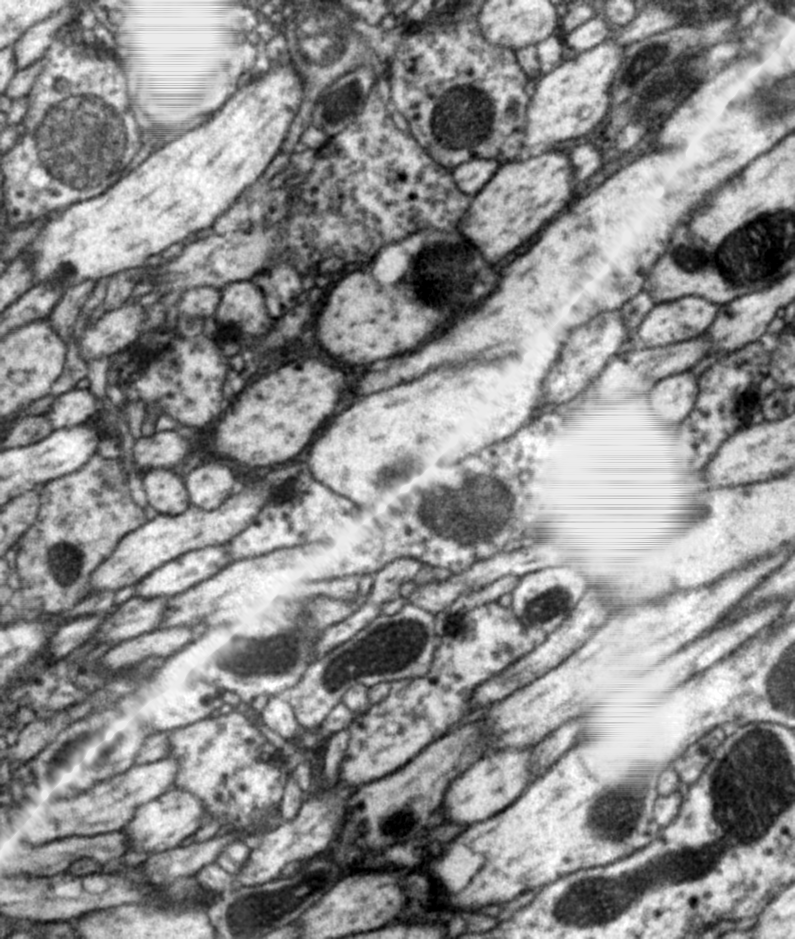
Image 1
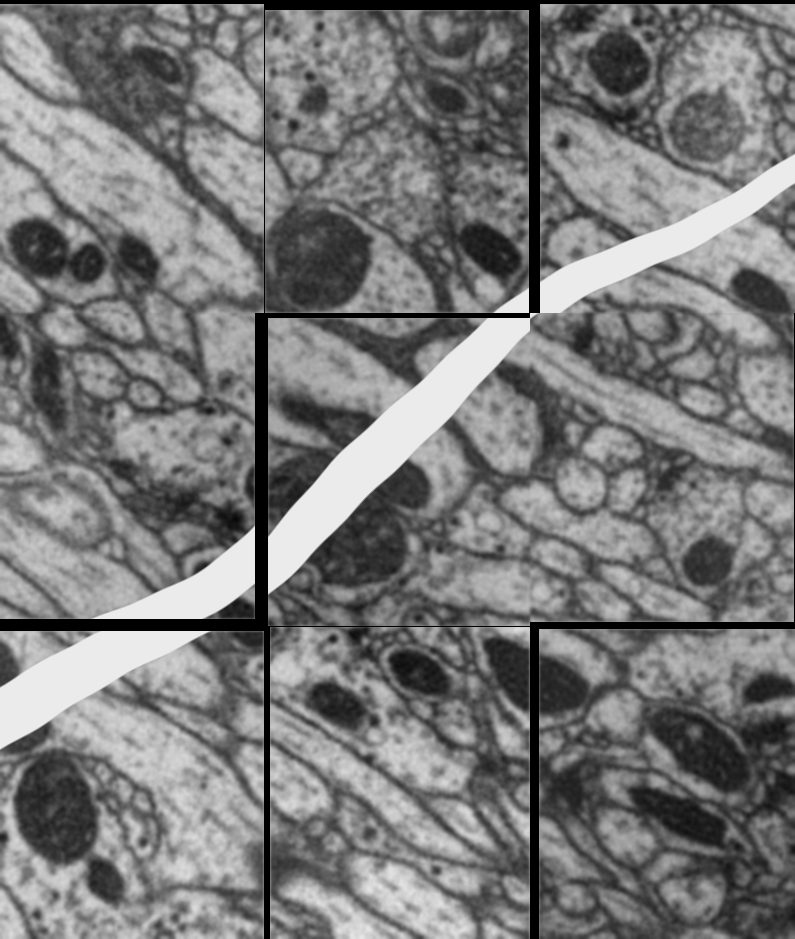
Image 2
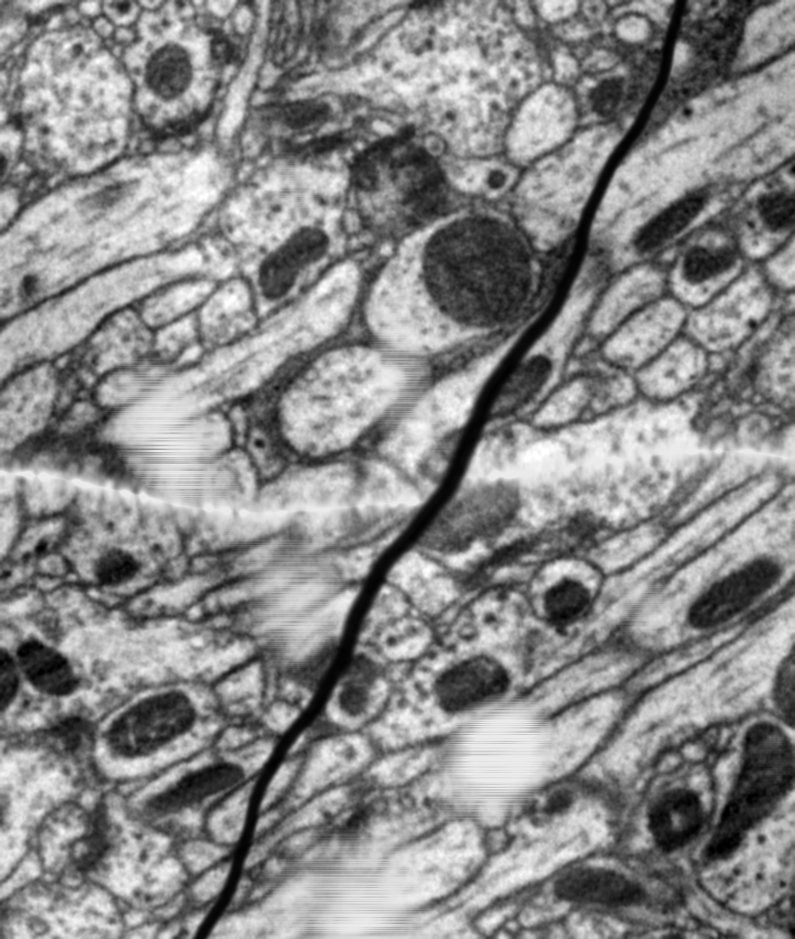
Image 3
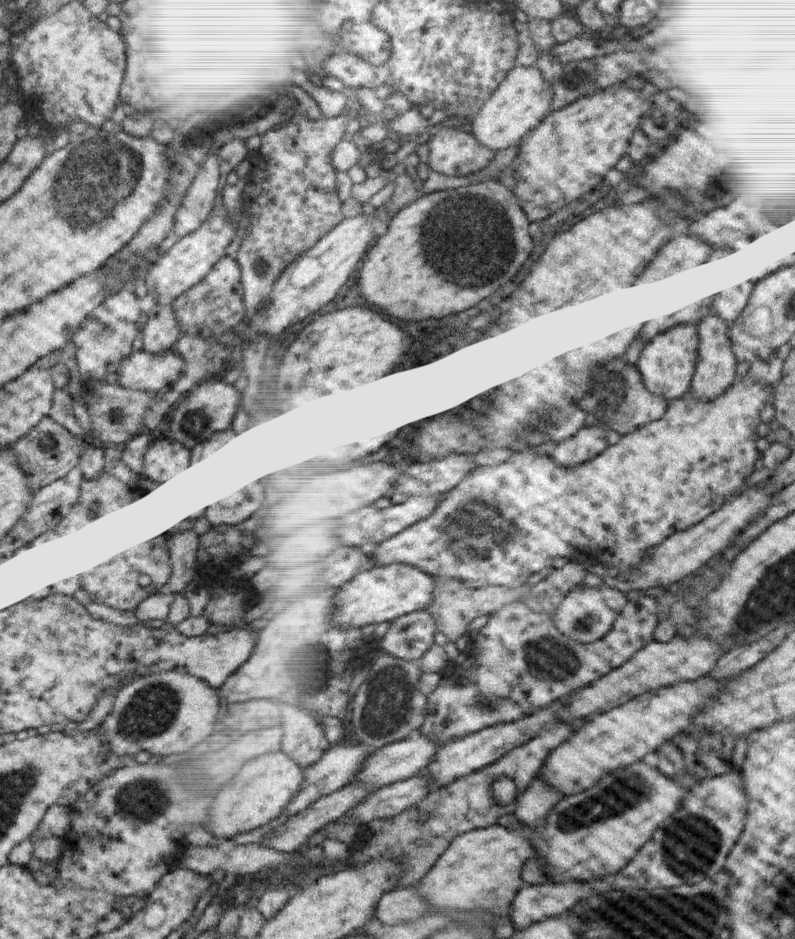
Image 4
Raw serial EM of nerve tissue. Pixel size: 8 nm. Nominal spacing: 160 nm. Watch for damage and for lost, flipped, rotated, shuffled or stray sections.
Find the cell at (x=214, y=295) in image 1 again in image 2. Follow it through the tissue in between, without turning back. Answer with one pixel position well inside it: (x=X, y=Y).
(x=605, y=322)

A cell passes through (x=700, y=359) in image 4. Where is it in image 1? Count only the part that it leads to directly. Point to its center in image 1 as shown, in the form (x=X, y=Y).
(x=672, y=400)

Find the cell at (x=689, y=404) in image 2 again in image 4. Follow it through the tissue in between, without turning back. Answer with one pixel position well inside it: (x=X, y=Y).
(x=158, y=374)

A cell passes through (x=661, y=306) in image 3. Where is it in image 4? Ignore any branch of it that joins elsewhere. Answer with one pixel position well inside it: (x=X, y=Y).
(x=666, y=363)

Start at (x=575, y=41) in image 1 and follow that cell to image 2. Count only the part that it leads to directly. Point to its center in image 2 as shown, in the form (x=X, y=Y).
(x=173, y=10)

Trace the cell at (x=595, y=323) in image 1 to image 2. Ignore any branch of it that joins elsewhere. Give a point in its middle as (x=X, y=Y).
(x=164, y=315)

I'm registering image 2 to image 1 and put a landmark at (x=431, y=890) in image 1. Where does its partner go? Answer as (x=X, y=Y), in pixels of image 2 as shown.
(x=382, y=907)

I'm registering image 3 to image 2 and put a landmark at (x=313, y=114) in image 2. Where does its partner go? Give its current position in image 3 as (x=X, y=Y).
(x=472, y=126)

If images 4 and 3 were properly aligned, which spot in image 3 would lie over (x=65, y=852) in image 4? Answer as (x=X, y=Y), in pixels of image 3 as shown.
(x=81, y=853)

